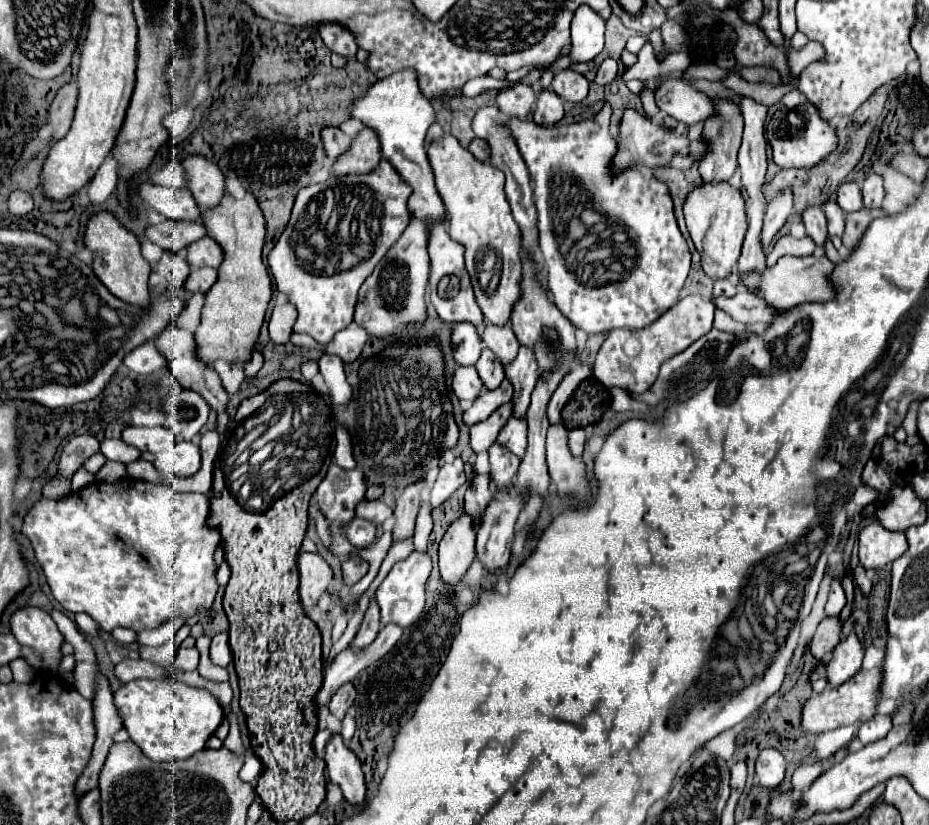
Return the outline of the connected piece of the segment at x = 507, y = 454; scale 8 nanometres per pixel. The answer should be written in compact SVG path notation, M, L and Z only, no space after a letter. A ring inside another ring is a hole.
M493 443L489 447L489 463L491 463L491 479L497 483L497 487L501 489L511 487L521 459L513 455L509 449L505 449L503 445Z

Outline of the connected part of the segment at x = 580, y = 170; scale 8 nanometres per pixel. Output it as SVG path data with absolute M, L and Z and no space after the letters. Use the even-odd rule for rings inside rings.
M605 105L595 117L569 123L555 125L553 129L541 129L535 123L525 121L509 121L509 127L517 139L519 151L527 163L531 181L533 181L533 197L537 207L537 229L539 229L539 249L549 271L549 291L553 293L555 305L559 311L579 329L593 333L611 331L617 327L623 329L643 329L651 325L657 317L661 317L667 309L677 303L679 291L687 279L691 255L687 243L677 227L673 215L673 199L669 187L651 177L647 179L637 169L625 169L621 173L613 173L613 155L617 153L617 137L611 131L611 107ZM583 189L591 193L595 209L605 213L613 221L621 221L629 233L631 247L613 249L611 257L603 261L591 261L587 257L591 247L581 247L579 239L571 235L571 221L581 215L581 197Z

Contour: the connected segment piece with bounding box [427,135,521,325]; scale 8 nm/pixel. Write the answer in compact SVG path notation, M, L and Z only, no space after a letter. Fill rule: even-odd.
M451 135L431 143L427 155L435 173L437 191L449 213L449 235L453 241L465 245L465 263L475 289L475 299L489 323L505 325L509 321L511 307L521 293L521 231L511 217L511 207L503 191L505 175L499 169L493 169L491 163L477 161ZM491 251L497 261L501 257L501 279L495 289L489 289L489 281L483 277L483 265Z

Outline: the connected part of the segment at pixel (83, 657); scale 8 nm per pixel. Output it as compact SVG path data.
M55 609L55 611L51 611L51 617L57 623L57 627L63 633L63 637L75 647L75 661L77 661L77 665L75 665L73 675L75 675L77 689L79 689L79 693L85 699L93 701L93 697L95 697L95 693L93 693L95 681L93 679L97 677L97 669L99 669L95 651L93 651L91 643L77 631L75 623L67 615L63 615L61 611Z

